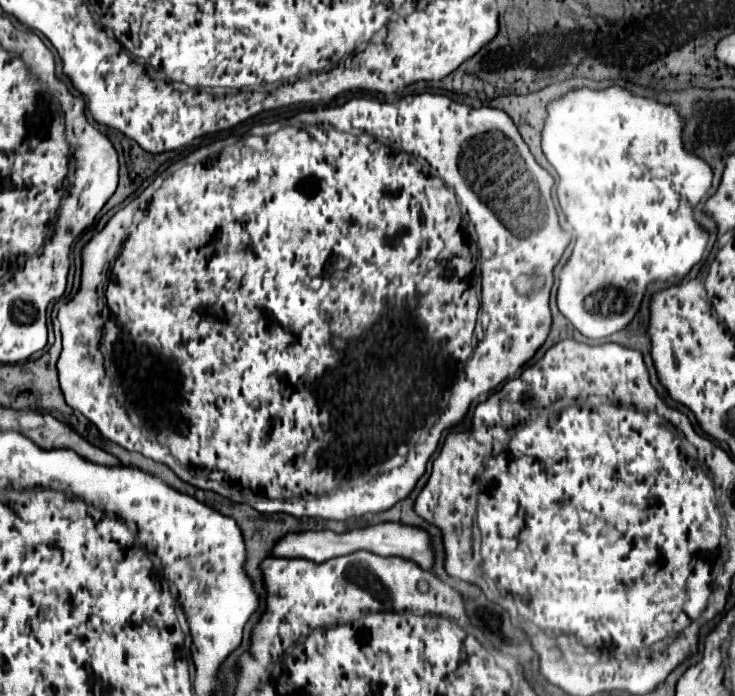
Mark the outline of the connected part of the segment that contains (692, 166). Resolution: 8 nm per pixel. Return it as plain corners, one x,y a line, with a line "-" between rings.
586,86
572,88
562,98
550,100
550,106
546,106
546,118
544,118
544,128
542,128
542,152
548,158
548,162
554,166
554,170
558,172
558,184
556,184
558,202
560,202
560,208
566,216
568,226
572,228
572,232
576,236
576,246
574,246
568,262
560,270
560,286
558,286
558,296
556,296
558,310
586,338
602,340
602,338
626,328
632,322
632,318
638,314
642,298
644,298
650,284
666,282
670,278
682,278
682,276
690,274
690,270
704,256
706,242
708,242
708,230
694,218
692,206
696,206
700,202
700,198
703,198
703,195
712,186
713,172
712,168
702,158
698,158
694,152
686,152
684,140
682,140
682,130
684,130
684,120
678,114
674,104
660,104
654,98
636,96
630,90
620,88
620,86
610,86
604,90
590,90

